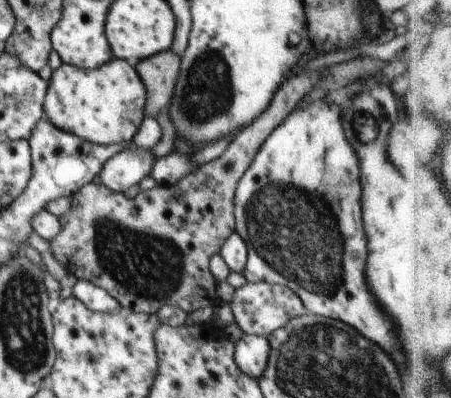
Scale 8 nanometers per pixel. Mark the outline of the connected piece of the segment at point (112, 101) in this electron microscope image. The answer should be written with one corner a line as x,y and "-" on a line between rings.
112,58
99,68
89,70
70,64
62,64
52,71
44,98
44,114
50,123
66,133
75,135
85,142
96,145
109,146
110,144
131,143
137,134
141,123
146,118
145,107
148,101
147,89
126,60

